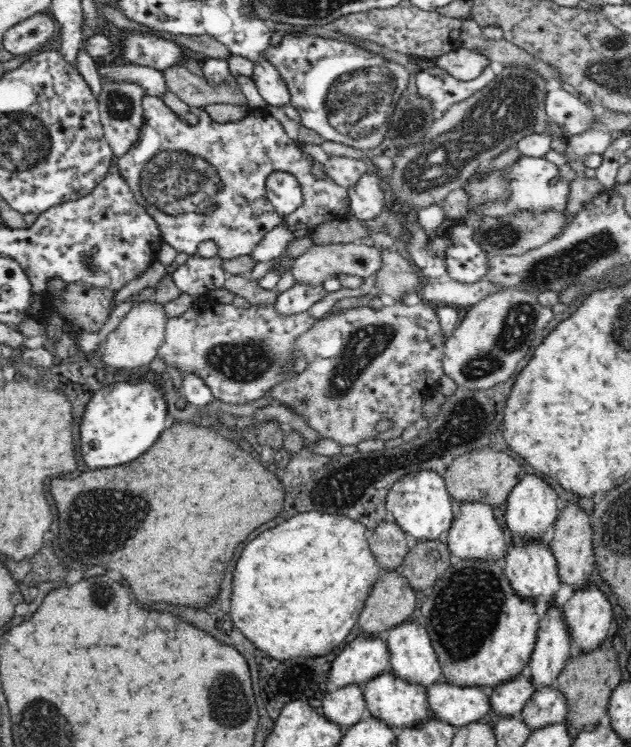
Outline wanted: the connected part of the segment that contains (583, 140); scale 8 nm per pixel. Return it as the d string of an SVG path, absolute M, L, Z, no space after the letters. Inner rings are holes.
M597 126L589 129L586 132L580 132L567 140L564 154L558 153L554 149L551 150L545 157L553 163L570 164L568 160L574 162L582 162L588 154L600 154L610 146L615 134L610 134L599 130Z

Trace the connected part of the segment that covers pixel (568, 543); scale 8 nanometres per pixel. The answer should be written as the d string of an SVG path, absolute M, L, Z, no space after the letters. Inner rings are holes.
M561 502L560 505L548 543L551 545L551 551L557 562L559 580L564 584L570 584L576 591L588 584L588 578L596 567L595 552L593 551L593 528L584 509L571 502Z

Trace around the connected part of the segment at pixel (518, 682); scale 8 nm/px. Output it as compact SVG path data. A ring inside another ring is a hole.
M527 671L516 678L489 689L488 697L496 716L520 715L530 696L536 692Z

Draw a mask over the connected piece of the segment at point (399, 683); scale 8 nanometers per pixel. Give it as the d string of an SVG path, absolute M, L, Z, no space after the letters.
M393 671L384 672L363 686L366 708L371 716L383 720L390 728L406 728L417 726L426 718L431 718L431 710L427 699L427 687L421 684L410 684L398 678Z

